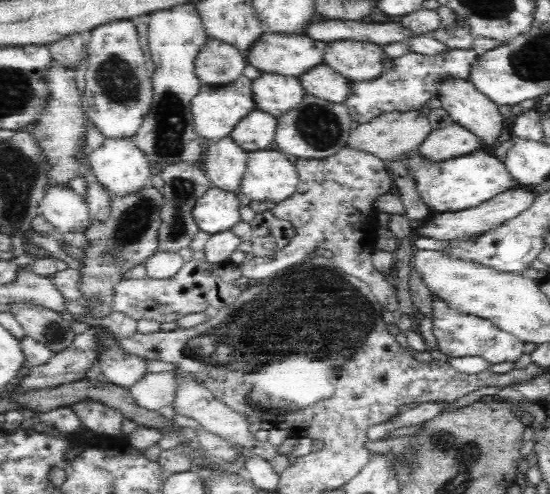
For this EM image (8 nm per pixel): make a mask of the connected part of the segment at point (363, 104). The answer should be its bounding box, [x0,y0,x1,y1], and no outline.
[345,49,477,123]

